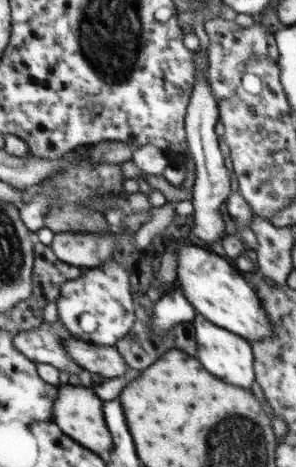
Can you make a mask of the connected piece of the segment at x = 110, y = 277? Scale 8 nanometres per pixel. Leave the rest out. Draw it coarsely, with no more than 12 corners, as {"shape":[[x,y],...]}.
{"shape":[[109,258],[65,281],[58,321],[112,346],[135,322],[126,268]]}

